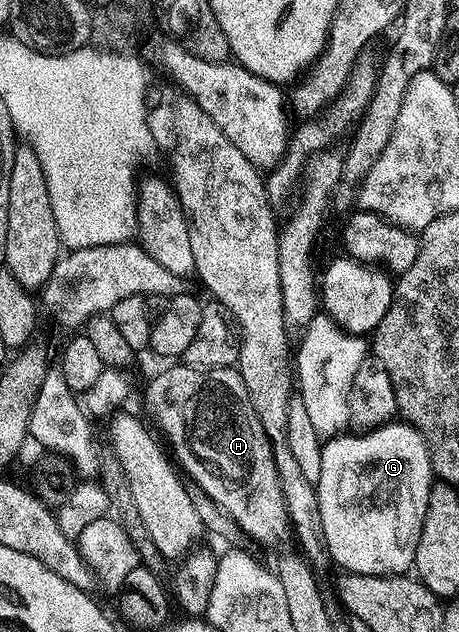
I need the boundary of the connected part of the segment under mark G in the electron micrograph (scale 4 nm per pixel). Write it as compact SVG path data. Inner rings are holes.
M390 423L381 425L378 429L358 432L357 437L350 435L338 435L328 438L321 447L321 470L319 479L315 482L317 487L317 498L319 499L319 511L323 515L323 535L329 548L329 559L334 566L342 565L340 568L347 573L362 573L363 575L379 575L388 577L390 575L405 575L413 569L413 556L419 543L419 535L423 531L423 519L427 515L427 499L431 495L431 487L435 484L433 464L429 458L427 443L419 435L419 431L412 425L404 423Z

